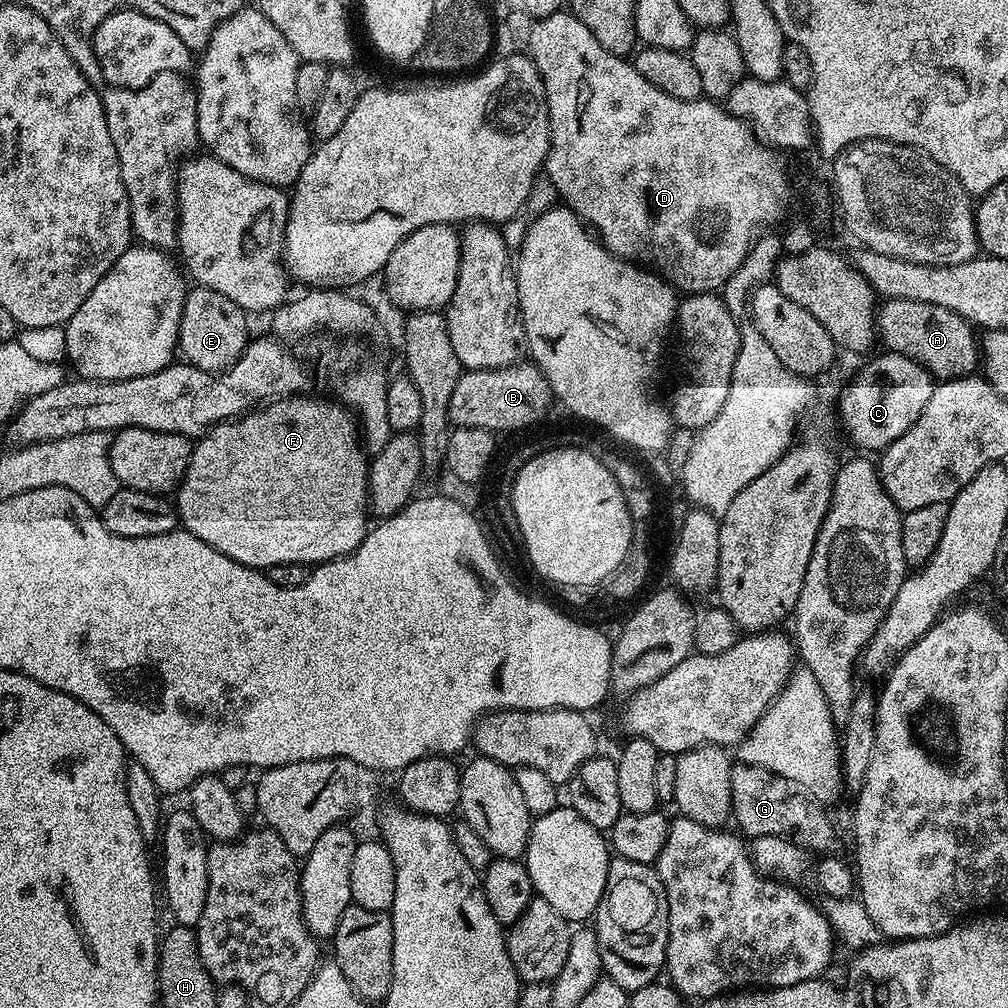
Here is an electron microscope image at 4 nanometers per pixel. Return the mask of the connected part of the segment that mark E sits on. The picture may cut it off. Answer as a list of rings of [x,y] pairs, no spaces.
[[[193,287],[189,291],[180,323],[179,351],[184,352],[183,359],[204,372],[219,374],[234,367],[248,344],[249,313],[244,312],[230,298],[218,294],[218,290]]]

